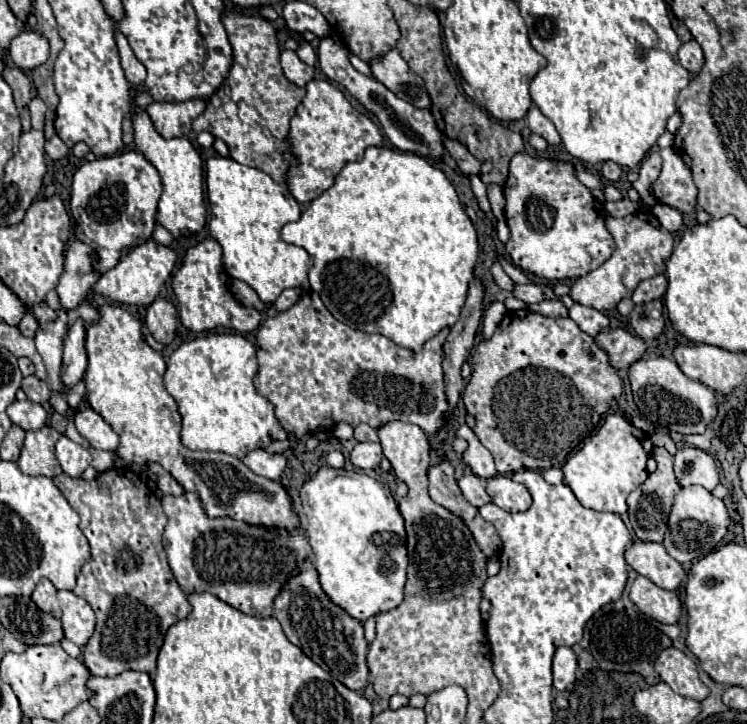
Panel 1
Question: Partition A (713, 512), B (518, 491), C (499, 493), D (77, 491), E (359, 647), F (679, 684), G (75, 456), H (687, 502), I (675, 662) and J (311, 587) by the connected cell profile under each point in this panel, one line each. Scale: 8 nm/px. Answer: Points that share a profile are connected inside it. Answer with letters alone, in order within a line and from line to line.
A H
B C
D
E J
F I
G

